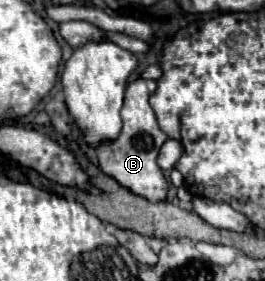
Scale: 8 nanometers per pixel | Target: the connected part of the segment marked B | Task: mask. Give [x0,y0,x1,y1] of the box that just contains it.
[96,78,170,202]

